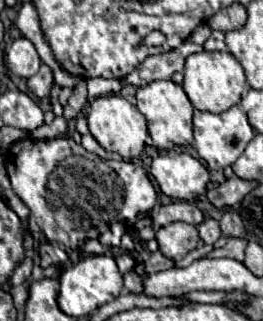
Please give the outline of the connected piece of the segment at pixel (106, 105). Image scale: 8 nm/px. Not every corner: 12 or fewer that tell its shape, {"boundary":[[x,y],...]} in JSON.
{"boundary":[[121,95],[89,105],[89,131],[123,159],[145,149],[147,121]]}

